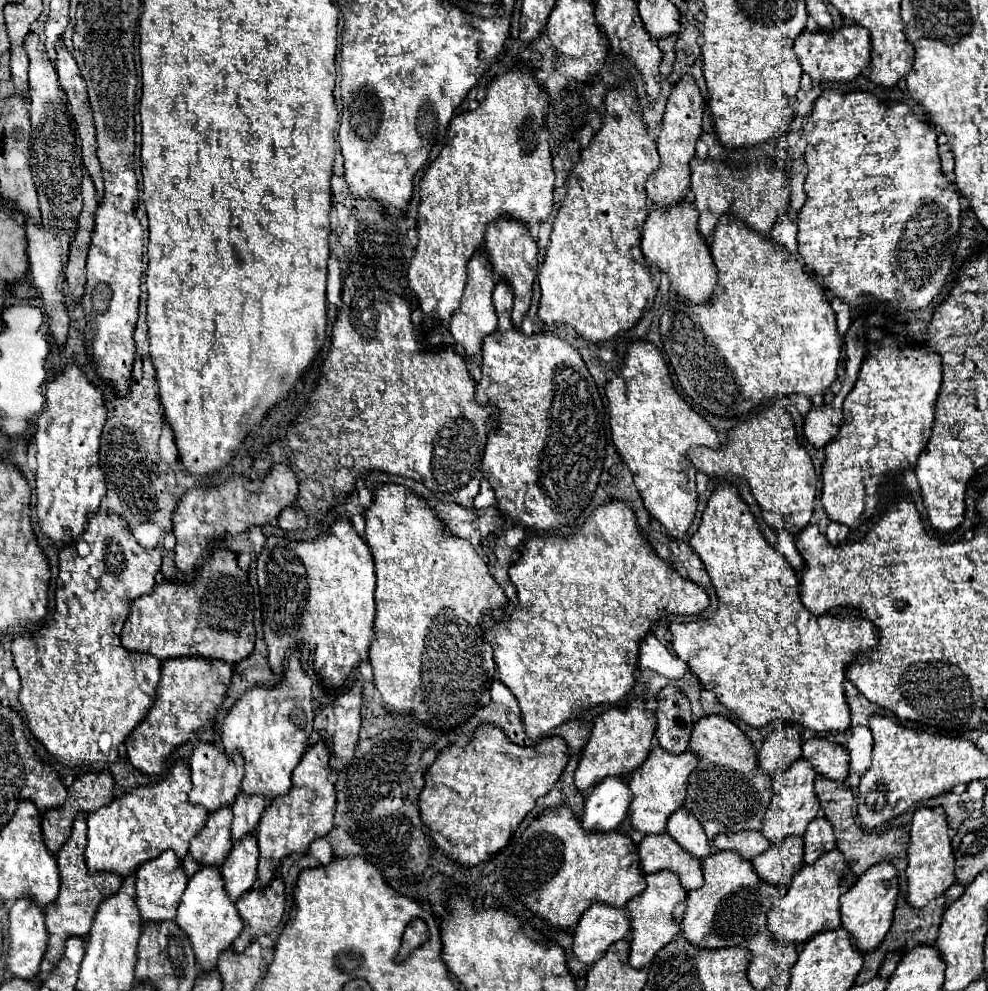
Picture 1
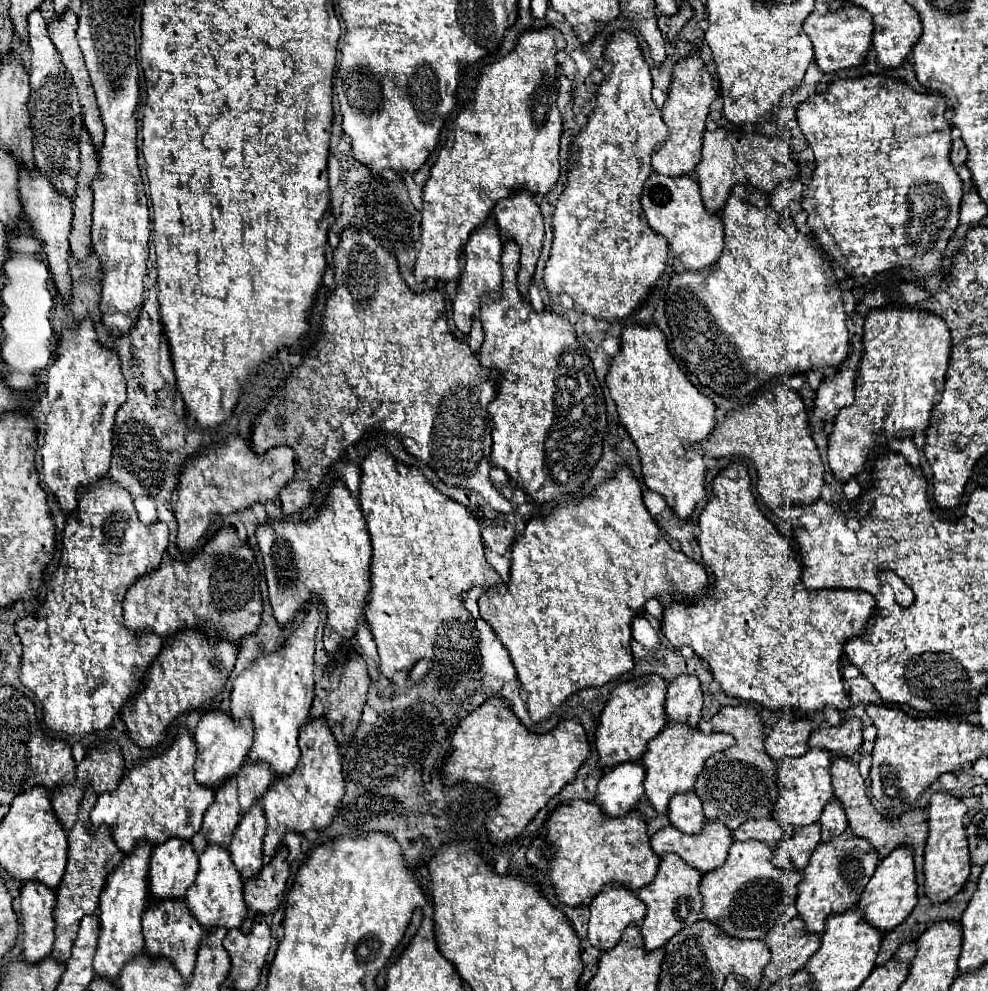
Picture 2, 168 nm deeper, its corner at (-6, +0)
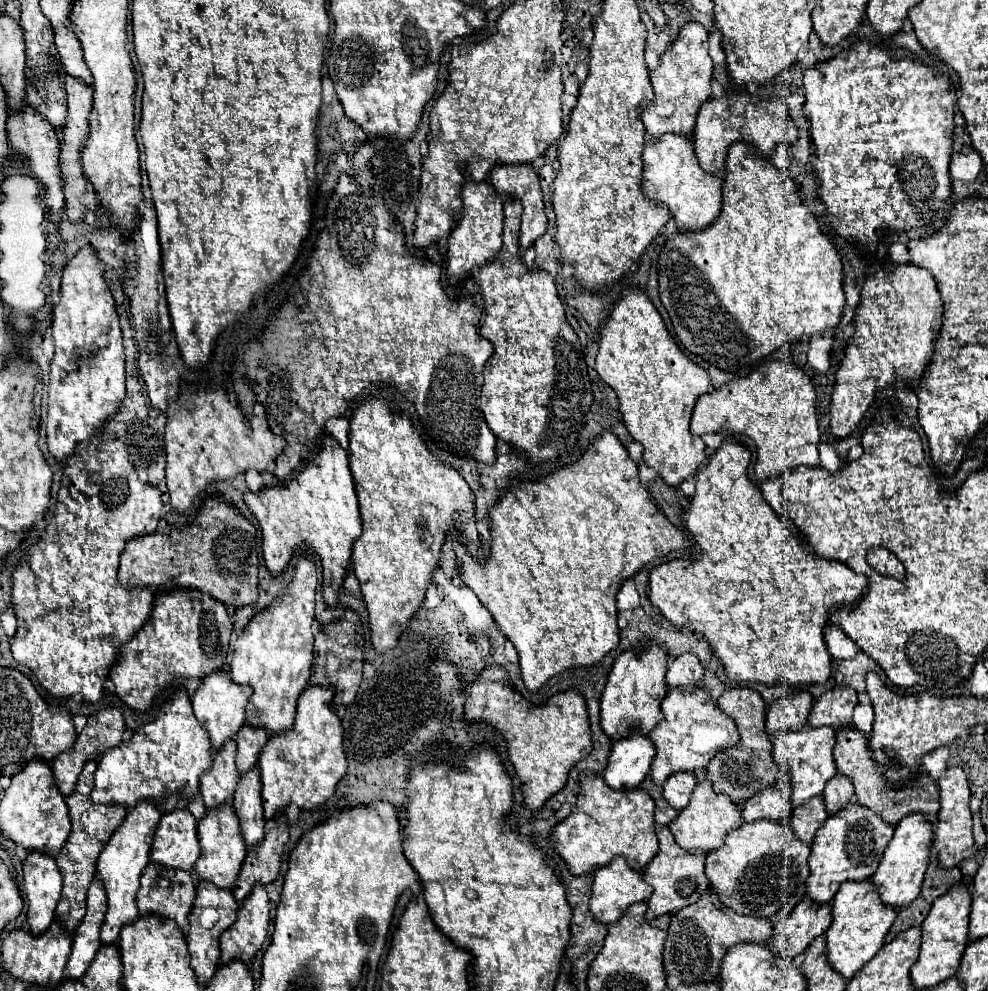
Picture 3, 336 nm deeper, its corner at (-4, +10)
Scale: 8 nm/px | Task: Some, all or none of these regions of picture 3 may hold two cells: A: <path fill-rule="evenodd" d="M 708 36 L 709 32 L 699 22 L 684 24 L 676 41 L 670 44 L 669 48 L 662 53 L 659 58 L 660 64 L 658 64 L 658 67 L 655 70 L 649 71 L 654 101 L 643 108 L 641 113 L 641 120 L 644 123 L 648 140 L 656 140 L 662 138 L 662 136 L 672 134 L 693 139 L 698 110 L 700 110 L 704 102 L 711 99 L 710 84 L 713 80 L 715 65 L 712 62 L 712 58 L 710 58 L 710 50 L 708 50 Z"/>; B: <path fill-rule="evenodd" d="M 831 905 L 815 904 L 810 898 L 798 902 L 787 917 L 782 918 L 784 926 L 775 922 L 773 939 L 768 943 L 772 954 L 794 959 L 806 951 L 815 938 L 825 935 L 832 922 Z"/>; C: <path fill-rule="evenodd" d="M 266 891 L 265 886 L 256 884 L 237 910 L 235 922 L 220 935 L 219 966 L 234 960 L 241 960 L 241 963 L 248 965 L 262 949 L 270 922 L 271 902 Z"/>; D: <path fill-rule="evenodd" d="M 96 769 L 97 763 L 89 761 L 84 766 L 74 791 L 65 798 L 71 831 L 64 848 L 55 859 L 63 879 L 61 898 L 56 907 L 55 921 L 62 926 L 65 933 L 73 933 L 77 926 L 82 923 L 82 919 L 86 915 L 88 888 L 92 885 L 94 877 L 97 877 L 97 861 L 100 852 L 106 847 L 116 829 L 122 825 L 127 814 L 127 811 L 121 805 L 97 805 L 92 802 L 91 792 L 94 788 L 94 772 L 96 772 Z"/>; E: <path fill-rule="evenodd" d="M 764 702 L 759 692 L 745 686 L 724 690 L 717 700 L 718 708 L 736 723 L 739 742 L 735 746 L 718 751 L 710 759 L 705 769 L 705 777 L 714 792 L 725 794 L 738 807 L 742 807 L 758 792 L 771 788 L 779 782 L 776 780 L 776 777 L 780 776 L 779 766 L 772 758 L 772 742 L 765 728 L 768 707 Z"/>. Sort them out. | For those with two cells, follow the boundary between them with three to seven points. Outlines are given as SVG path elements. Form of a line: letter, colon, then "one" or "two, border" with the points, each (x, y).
A: one
B: one
C: one
D: one
E: one

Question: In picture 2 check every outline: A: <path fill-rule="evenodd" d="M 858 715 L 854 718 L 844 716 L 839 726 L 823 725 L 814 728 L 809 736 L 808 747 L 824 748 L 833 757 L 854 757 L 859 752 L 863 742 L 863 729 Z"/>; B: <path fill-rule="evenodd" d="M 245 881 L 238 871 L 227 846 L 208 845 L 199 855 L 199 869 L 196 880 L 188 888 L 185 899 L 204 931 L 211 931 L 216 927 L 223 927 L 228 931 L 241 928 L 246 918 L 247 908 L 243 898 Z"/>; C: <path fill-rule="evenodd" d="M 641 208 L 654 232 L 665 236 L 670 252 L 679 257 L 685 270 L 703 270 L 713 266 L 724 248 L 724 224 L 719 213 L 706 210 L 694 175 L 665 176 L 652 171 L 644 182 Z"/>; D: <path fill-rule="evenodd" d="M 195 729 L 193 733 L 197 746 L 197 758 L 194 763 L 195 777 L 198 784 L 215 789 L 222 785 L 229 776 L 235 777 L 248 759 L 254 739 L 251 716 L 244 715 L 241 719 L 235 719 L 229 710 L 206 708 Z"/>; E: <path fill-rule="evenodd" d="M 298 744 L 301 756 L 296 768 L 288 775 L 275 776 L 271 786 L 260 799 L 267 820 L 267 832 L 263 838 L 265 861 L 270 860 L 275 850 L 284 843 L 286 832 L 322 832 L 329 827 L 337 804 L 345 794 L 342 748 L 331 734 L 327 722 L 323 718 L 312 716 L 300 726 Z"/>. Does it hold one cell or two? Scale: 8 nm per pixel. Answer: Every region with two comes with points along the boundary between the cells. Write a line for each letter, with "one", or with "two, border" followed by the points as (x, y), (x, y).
A: one
B: one
C: one
D: one
E: one

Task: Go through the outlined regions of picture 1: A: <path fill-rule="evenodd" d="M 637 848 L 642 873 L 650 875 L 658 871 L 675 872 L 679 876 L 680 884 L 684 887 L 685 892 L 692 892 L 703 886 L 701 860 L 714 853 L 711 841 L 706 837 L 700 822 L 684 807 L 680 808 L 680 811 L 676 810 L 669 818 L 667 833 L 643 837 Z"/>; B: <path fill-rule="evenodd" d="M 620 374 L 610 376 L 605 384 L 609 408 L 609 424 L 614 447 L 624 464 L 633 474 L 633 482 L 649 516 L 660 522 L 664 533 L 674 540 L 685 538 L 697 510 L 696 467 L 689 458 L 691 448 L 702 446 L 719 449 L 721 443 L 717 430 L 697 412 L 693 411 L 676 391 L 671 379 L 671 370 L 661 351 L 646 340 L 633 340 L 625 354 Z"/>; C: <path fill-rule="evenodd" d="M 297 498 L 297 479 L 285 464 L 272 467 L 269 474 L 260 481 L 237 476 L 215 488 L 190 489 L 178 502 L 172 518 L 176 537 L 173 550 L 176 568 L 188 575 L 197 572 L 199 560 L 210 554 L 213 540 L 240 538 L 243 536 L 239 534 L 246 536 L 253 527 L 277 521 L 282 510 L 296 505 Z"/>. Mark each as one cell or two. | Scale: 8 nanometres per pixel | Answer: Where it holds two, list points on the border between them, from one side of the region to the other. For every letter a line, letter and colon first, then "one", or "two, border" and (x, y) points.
A: two, border (667, 832), (682, 848), (700, 860)
B: one
C: one

